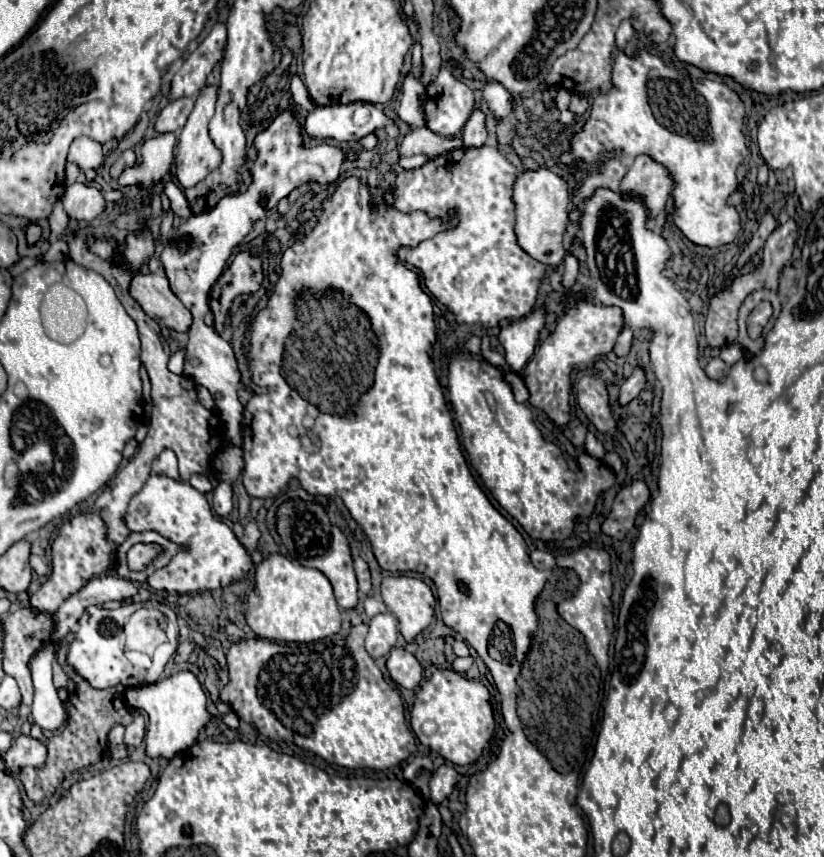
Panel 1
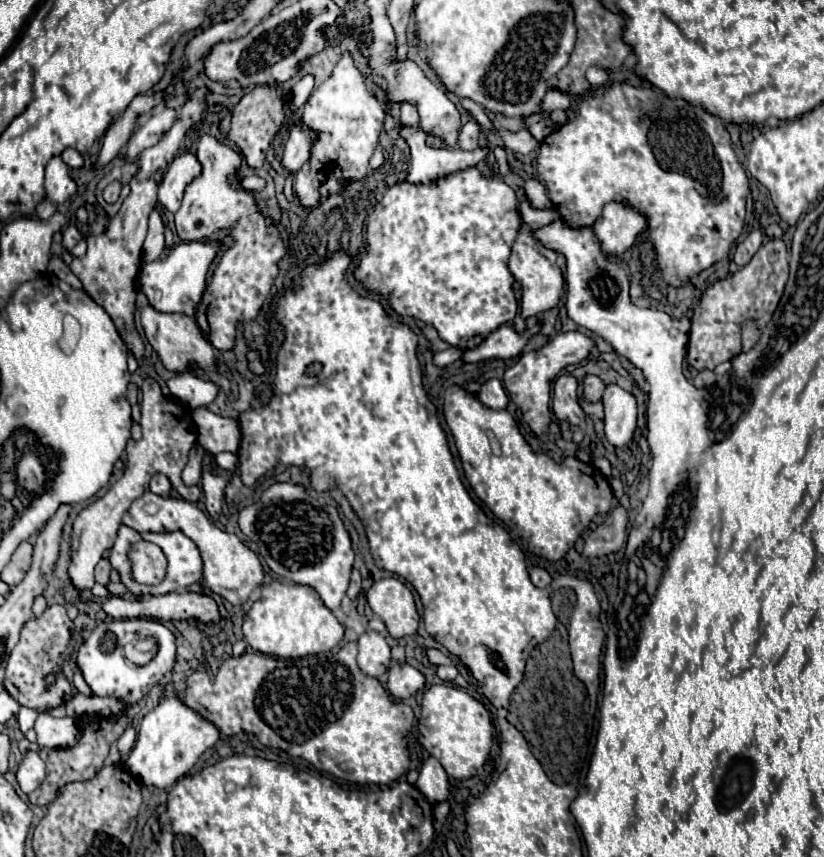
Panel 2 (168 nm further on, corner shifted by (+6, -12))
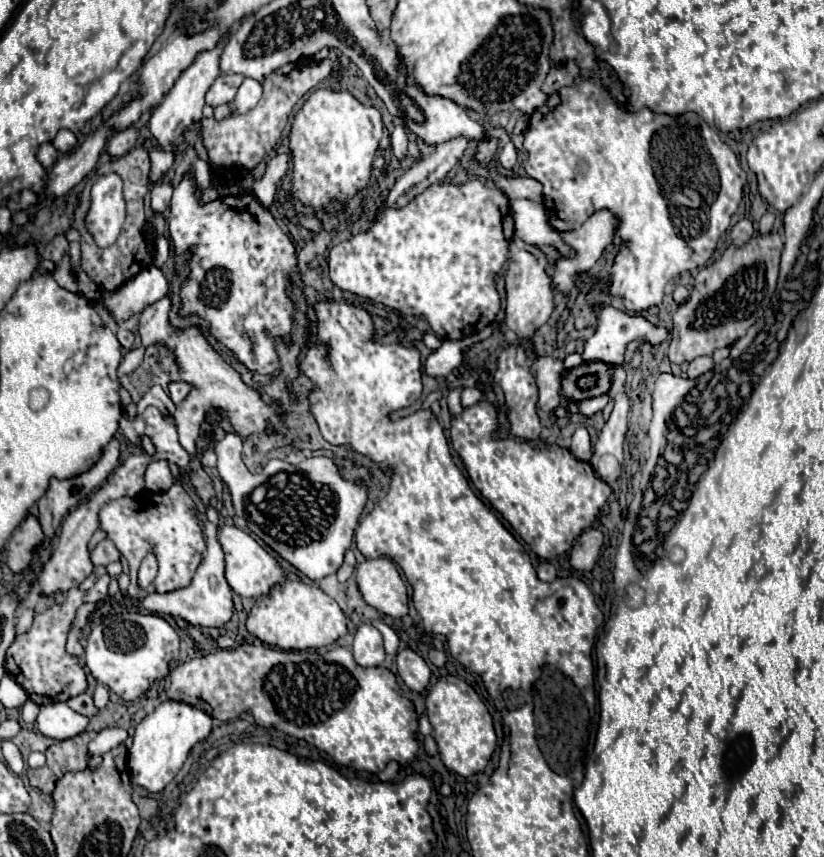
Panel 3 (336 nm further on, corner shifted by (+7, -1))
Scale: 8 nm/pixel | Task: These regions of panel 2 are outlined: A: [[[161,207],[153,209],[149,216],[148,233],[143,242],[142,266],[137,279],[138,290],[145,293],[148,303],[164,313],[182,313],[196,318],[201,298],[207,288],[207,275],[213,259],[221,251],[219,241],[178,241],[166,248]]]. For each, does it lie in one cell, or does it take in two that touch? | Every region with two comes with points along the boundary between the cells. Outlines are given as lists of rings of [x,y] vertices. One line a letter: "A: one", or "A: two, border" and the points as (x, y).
A: two, border (167, 249), (160, 257), (148, 262), (142, 262)

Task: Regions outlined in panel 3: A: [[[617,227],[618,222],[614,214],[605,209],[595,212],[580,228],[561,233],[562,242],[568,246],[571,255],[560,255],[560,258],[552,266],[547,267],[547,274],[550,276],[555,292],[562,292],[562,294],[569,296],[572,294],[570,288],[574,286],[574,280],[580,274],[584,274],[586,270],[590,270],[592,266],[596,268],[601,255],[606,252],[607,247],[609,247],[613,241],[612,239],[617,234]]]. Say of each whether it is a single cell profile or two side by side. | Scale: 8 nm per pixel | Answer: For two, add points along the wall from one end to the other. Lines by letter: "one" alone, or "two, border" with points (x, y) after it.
A: one

